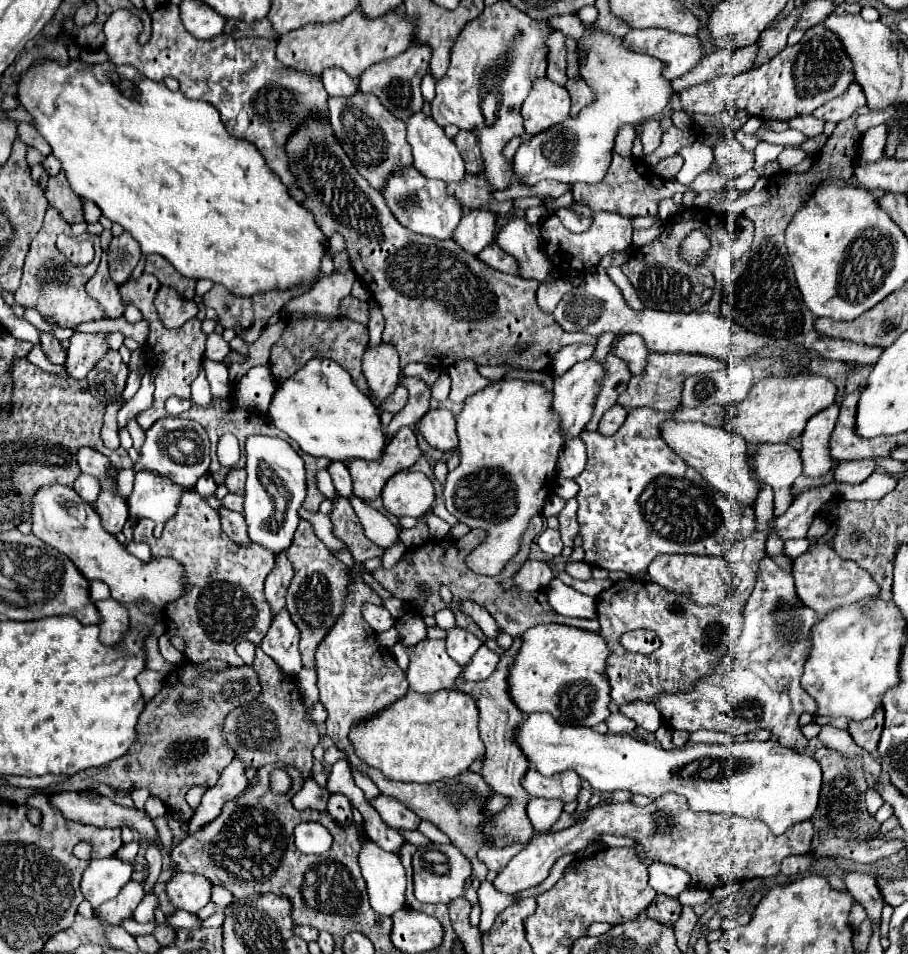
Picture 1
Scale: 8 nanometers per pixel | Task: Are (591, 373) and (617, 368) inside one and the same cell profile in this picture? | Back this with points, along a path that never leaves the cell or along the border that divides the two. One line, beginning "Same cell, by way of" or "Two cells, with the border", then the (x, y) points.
Two cells, with the border (585, 430), (585, 426), (592, 418), (594, 405), (599, 397), (601, 382), (607, 377), (606, 362)

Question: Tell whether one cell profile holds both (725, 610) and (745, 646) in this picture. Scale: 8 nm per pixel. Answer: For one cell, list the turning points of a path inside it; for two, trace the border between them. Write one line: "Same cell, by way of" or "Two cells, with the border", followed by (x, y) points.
Two cells, with the border (702, 680), (713, 675), (713, 670), (716, 670), (717, 664), (726, 656), (728, 647), (740, 638), (745, 621), (744, 607), (754, 590), (759, 567)

